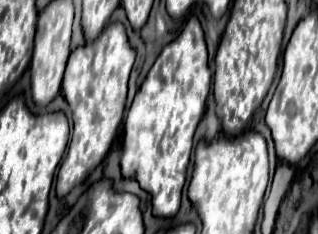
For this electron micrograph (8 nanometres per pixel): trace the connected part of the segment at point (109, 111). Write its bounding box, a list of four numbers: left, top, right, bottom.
[55,22,135,198]

